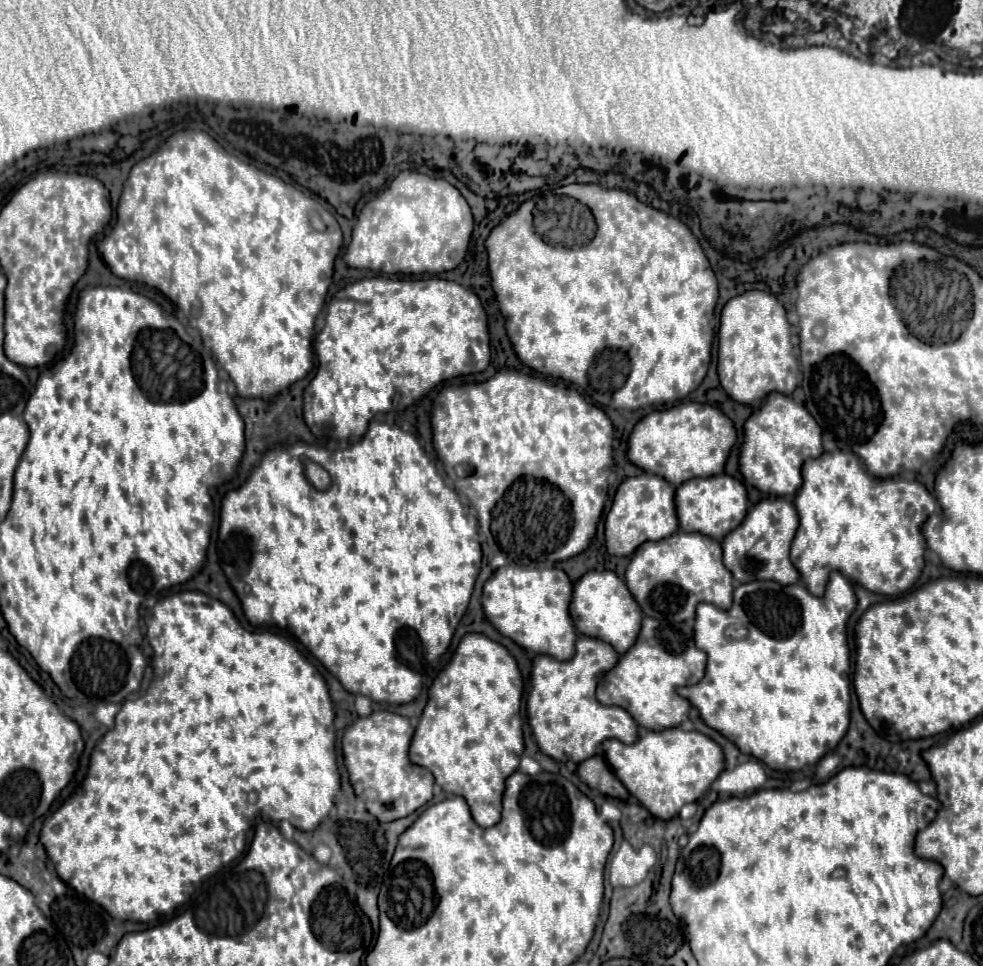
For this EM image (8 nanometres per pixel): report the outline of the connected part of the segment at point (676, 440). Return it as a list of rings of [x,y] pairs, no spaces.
[[[681,403],[667,411],[653,411],[637,423],[629,437],[629,461],[677,487],[695,477],[723,473],[735,443],[735,425],[721,409],[703,403]]]

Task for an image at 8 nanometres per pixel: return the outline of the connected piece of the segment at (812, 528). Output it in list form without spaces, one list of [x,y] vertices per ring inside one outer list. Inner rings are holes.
[[[849,451],[823,453],[819,459],[805,461],[803,485],[795,497],[799,529],[791,545],[791,561],[799,569],[803,583],[815,597],[823,597],[831,571],[841,571],[847,579],[865,589],[897,597],[909,591],[925,567],[925,537],[921,533],[929,513],[941,513],[937,499],[915,479],[875,479],[861,465],[861,459]]]

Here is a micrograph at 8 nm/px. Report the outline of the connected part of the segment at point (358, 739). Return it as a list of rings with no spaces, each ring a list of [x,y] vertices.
[[[373,711],[369,717],[357,719],[343,735],[343,757],[349,769],[349,781],[355,795],[365,801],[367,811],[379,821],[389,823],[403,819],[433,799],[433,773],[409,761],[413,733],[415,729],[407,717],[389,711]]]

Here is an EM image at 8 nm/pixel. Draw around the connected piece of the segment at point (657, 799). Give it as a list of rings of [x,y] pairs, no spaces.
[[[679,727],[647,731],[633,745],[609,739],[601,747],[605,747],[605,759],[613,767],[619,781],[629,789],[629,793],[663,821],[677,817],[683,805],[695,803],[703,793],[707,793],[711,783],[725,769],[723,749],[711,737],[699,731],[683,731]]]

